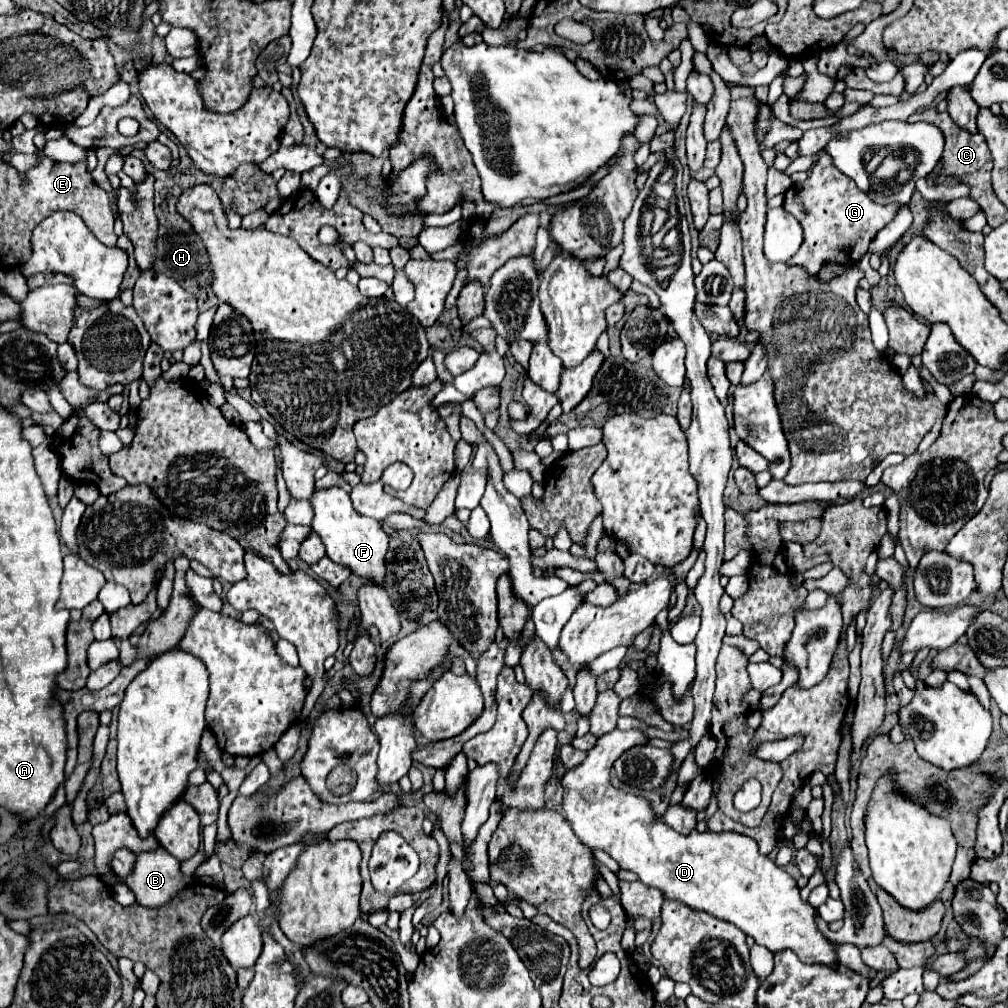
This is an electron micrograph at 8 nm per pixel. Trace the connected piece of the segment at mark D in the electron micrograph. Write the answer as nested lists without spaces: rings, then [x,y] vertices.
[[[634,728],[634,730],[612,730],[598,738],[594,748],[588,752],[584,764],[580,764],[576,770],[568,770],[562,778],[564,788],[564,818],[570,822],[574,834],[580,838],[582,844],[590,848],[600,848],[608,852],[624,870],[632,870],[640,876],[640,880],[646,886],[654,886],[664,892],[664,898],[668,900],[680,900],[686,902],[694,910],[704,910],[712,914],[714,918],[732,922],[738,926],[744,934],[752,936],[756,944],[766,946],[770,952],[782,952],[792,950],[798,954],[800,960],[806,964],[826,964],[830,968],[838,968],[838,954],[836,946],[818,930],[816,926],[816,910],[810,902],[800,898],[800,890],[796,886],[796,880],[778,868],[768,856],[762,856],[758,852],[756,840],[736,834],[736,832],[698,832],[692,830],[692,834],[682,836],[668,828],[666,824],[658,822],[654,818],[652,806],[648,800],[628,794],[620,788],[614,788],[610,784],[610,768],[618,760],[620,754],[630,750],[632,746],[642,746],[650,738]]]

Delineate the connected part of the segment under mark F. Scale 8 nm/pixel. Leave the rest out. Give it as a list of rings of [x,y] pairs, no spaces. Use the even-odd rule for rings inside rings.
[[[328,488],[318,490],[310,498],[314,508],[314,520],[312,530],[318,532],[326,546],[326,556],[348,568],[352,574],[376,584],[384,586],[386,580],[386,550],[388,550],[388,534],[384,532],[382,524],[378,520],[370,520],[366,516],[360,516],[350,502],[348,492],[342,488]]]

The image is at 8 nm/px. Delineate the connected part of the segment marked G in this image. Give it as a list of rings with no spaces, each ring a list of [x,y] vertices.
[[[823,154],[812,166],[808,178],[798,186],[792,184],[786,192],[786,208],[798,218],[804,228],[804,244],[788,260],[788,266],[804,266],[810,276],[832,262],[840,266],[856,264],[870,248],[876,234],[892,222],[902,204],[876,204],[866,192],[862,192],[856,182],[834,168],[830,155]]]

